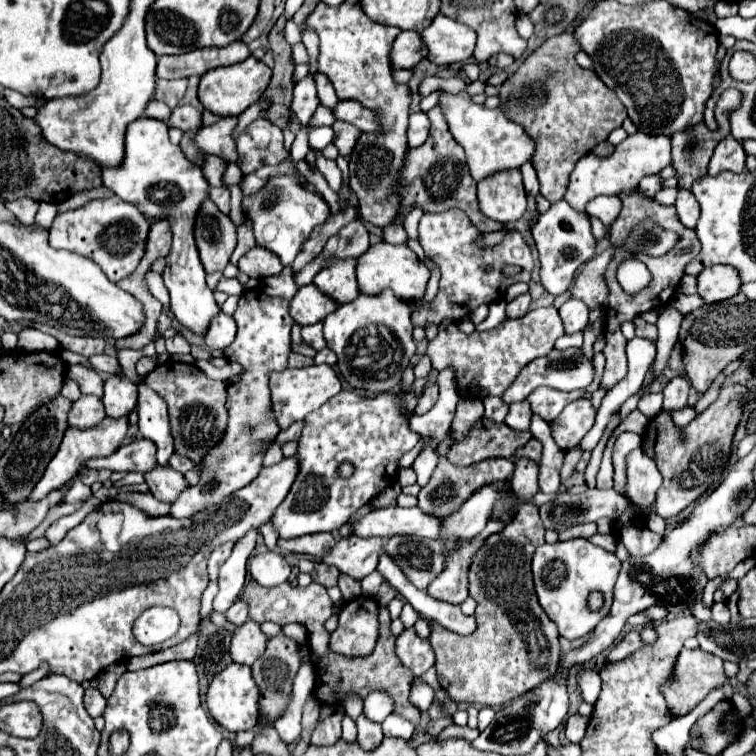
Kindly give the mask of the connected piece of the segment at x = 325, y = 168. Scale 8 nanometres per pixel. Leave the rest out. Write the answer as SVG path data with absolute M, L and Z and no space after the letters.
M313 149L313 153L315 153L315 167L317 167L317 171L321 171L323 177L327 179L329 187L335 193L339 193L341 191L341 171L339 171L337 163L331 161L331 159L327 159L321 149Z

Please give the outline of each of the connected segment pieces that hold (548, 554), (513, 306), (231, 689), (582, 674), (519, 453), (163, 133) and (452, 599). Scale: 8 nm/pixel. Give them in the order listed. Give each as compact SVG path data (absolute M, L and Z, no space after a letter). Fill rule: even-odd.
M587 539L557 541L553 545L543 543L533 555L531 570L535 577L535 593L539 597L545 613L557 623L561 637L579 639L595 629L595 625L609 615L613 601L613 587L621 569L621 561L615 553L595 547ZM589 591L601 591L605 595L605 605L601 611L589 611L587 595Z
M523 293L519 297L515 297L513 301L507 303L507 315L509 319L517 319L517 317L523 317L527 311L529 311L529 305L531 305L531 295L529 293Z
M231 663L221 673L215 675L215 679L209 685L207 699L205 699L213 719L221 727L225 727L227 731L233 731L233 733L249 731L257 725L257 713L259 713L257 701L259 701L259 689L251 677L251 667L239 665L239 663Z
M581 667L579 673L577 673L577 681L579 681L579 687L583 691L583 699L591 705L595 705L597 697L599 697L599 691L601 691L601 679L599 679L599 673L591 667Z
M533 437L533 439L529 439L529 443L527 443L525 447L518 449L511 459L515 462L519 457L529 457L529 459L533 459L533 461L539 461L539 457L541 457L541 449L543 449L541 441Z
M139 117L127 127L125 159L117 169L103 169L103 185L115 191L123 201L131 201L141 215L151 219L167 219L173 233L171 253L165 257L163 279L171 295L171 311L177 321L193 333L205 333L211 317L219 311L213 291L205 283L205 269L199 261L195 245L195 219L207 199L209 183L197 165L193 165L179 145L169 141L167 125L157 119Z
M475 539L465 541L447 541L447 557L443 563L443 571L427 587L427 593L439 601L461 605L467 599L467 569L471 565L473 553L479 549Z

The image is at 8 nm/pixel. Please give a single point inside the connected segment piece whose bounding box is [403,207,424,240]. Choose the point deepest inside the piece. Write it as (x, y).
(411, 222)

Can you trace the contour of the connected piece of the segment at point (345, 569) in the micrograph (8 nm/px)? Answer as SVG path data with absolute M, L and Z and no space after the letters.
M351 535L347 539L341 539L333 547L333 553L329 553L329 557L323 559L323 563L335 565L341 573L347 573L349 577L361 581L363 577L375 571L381 545L383 541L377 537L363 539L363 537Z

